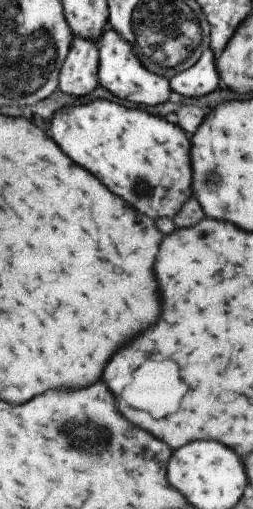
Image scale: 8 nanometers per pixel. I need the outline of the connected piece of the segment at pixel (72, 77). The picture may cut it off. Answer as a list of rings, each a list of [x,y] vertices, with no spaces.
[[[78,36],[70,39],[68,54],[58,72],[59,90],[70,96],[84,96],[98,85],[98,50],[94,42]]]

